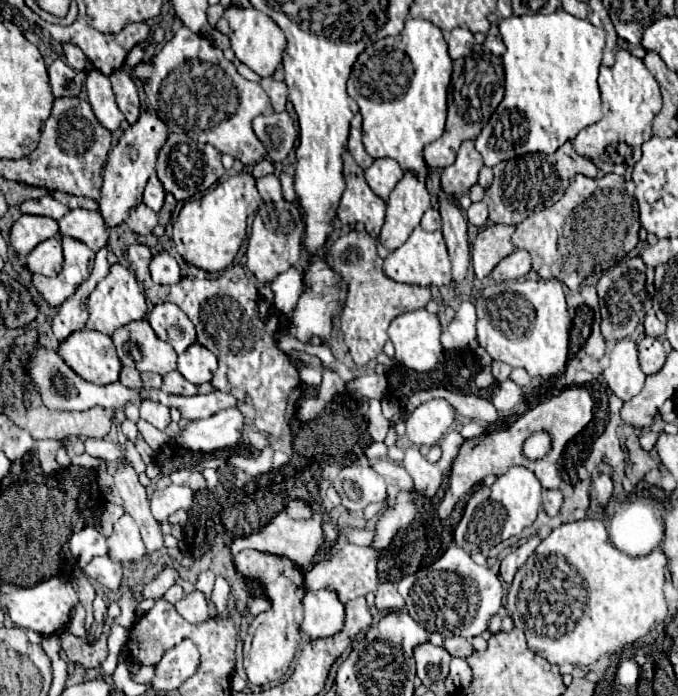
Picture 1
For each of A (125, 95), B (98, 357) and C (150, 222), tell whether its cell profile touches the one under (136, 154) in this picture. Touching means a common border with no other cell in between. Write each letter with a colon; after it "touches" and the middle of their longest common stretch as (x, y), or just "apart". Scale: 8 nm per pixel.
A: touches (137, 119)
B: apart
C: touches (130, 210)

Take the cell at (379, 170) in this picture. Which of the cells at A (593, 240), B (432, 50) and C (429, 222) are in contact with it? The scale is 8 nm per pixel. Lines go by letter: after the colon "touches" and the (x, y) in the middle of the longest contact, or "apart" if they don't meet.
A: apart
B: touches (393, 160)
C: apart

